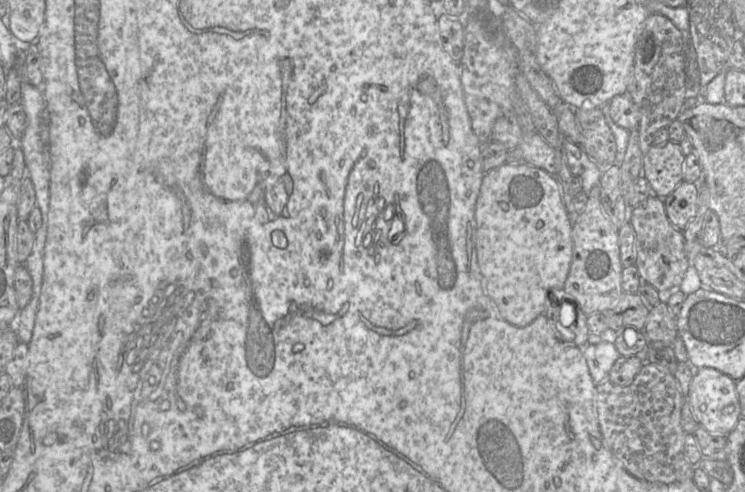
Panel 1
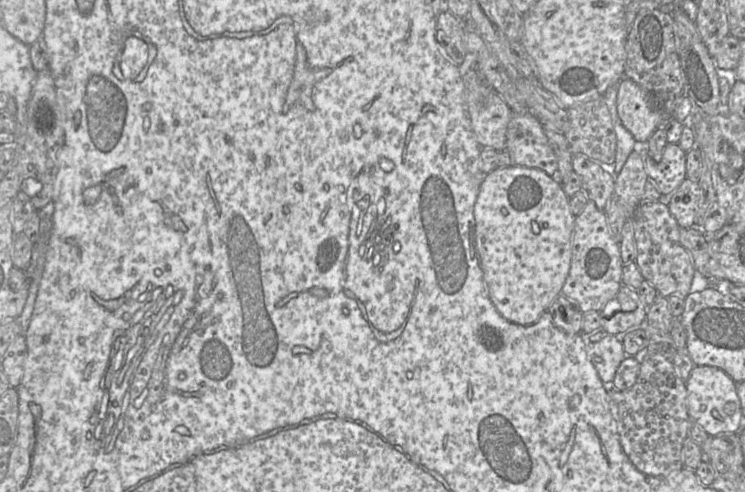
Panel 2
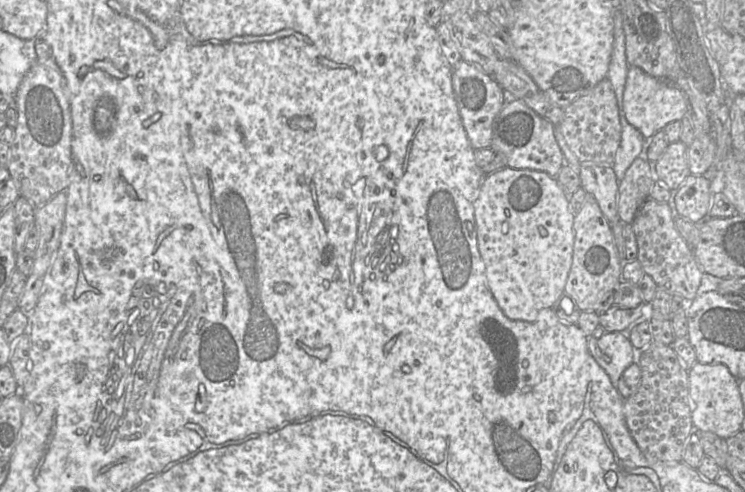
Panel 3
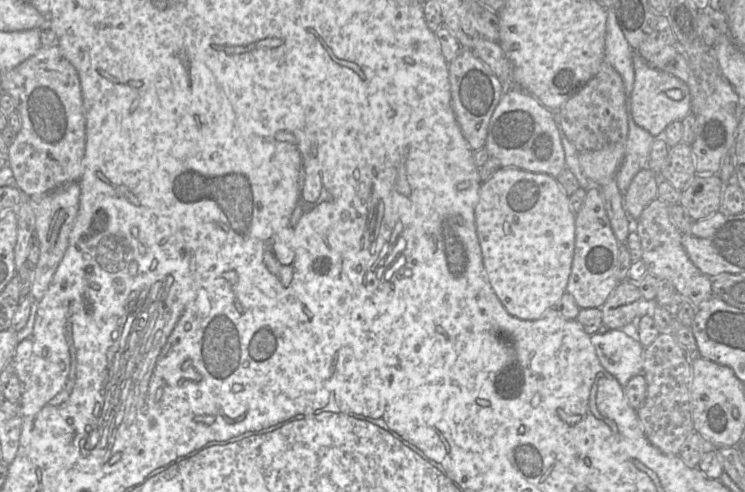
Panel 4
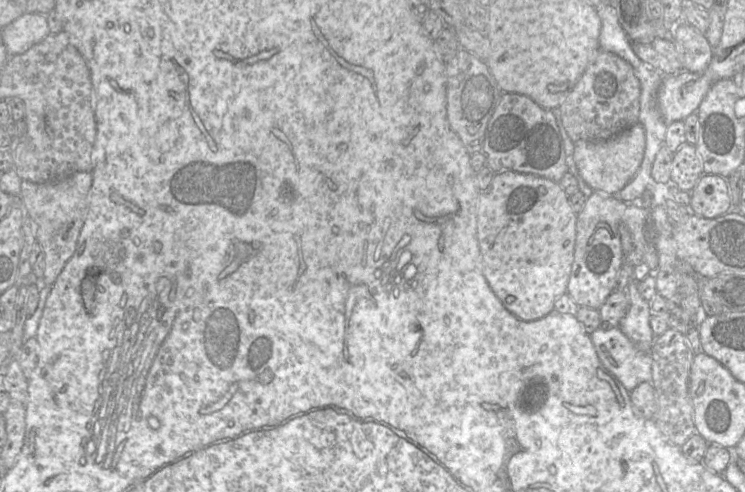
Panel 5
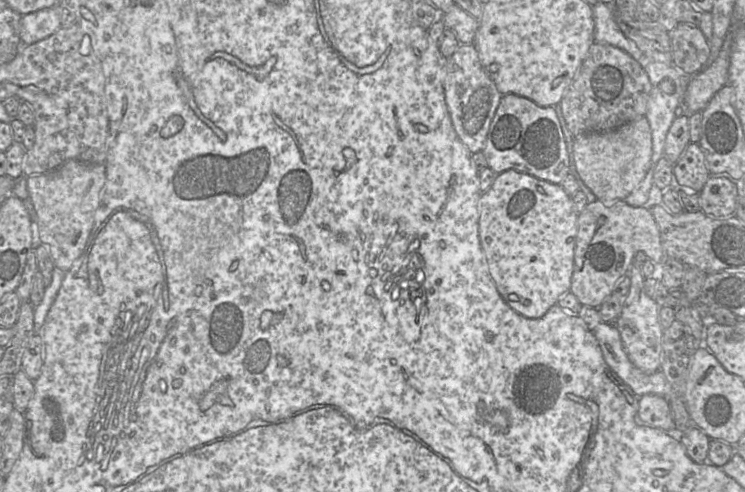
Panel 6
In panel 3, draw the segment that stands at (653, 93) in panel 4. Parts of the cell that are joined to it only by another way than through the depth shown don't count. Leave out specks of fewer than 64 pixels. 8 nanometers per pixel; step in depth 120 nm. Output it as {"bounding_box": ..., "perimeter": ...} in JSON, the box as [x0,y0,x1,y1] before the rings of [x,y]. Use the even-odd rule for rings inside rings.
{"bounding_box":[623,66,687,140],"perimeter":[[[629,66],[623,92],[623,111],[627,121],[635,127],[645,140],[651,139],[658,131],[687,115],[687,107],[682,92],[674,85],[646,74],[635,66]]]}

